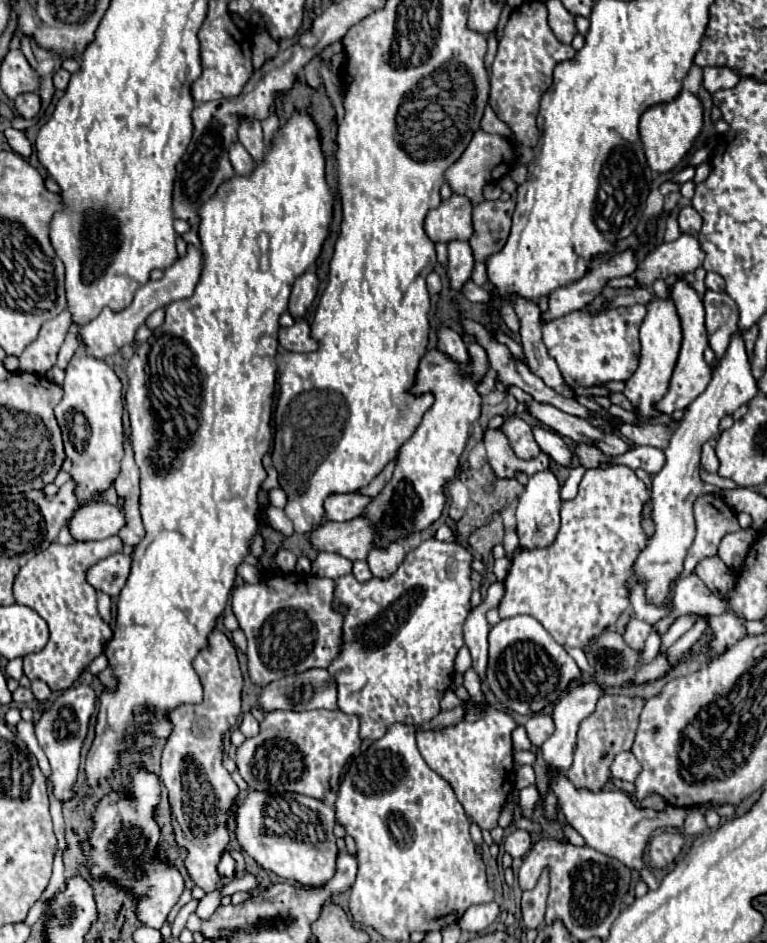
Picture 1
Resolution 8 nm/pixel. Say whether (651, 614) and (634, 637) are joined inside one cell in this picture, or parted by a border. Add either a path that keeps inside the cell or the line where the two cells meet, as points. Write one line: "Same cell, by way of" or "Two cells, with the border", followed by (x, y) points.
Two cells, with the border (630, 614), (633, 614), (636, 618), (638, 618), (638, 620), (643, 620), (644, 622), (653, 625)

